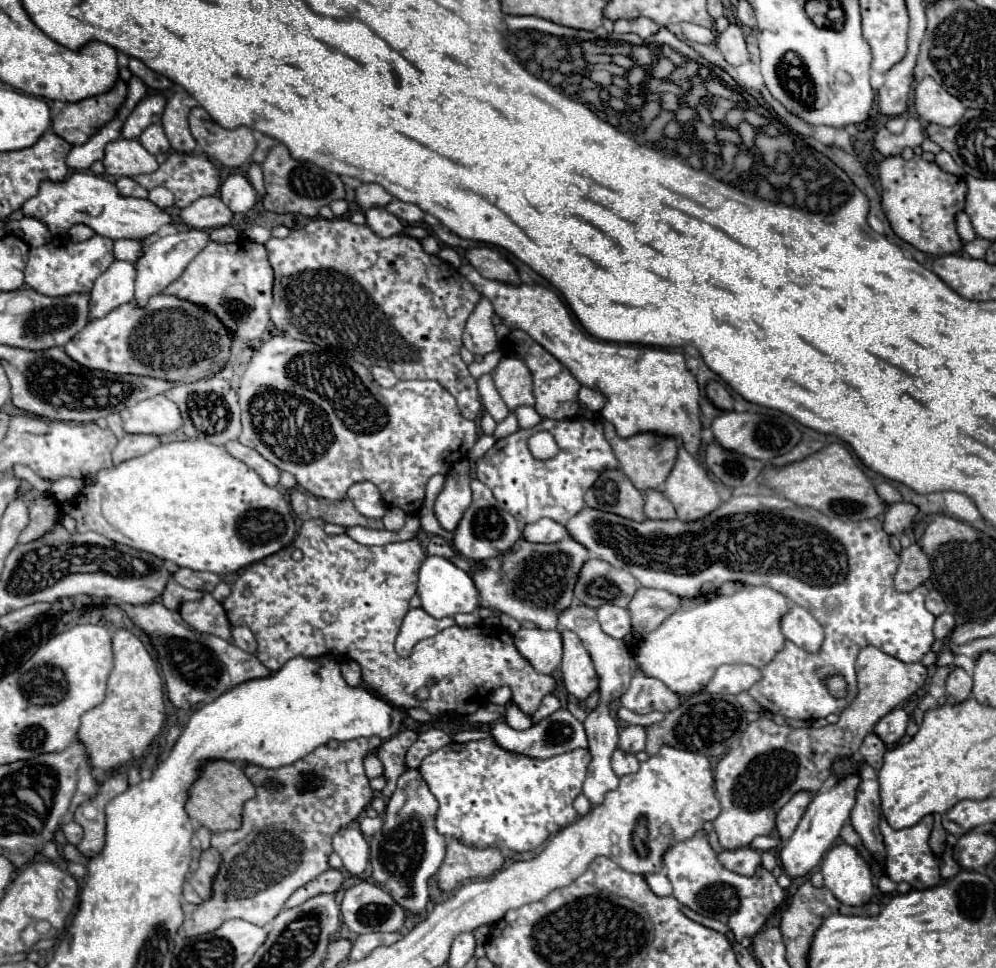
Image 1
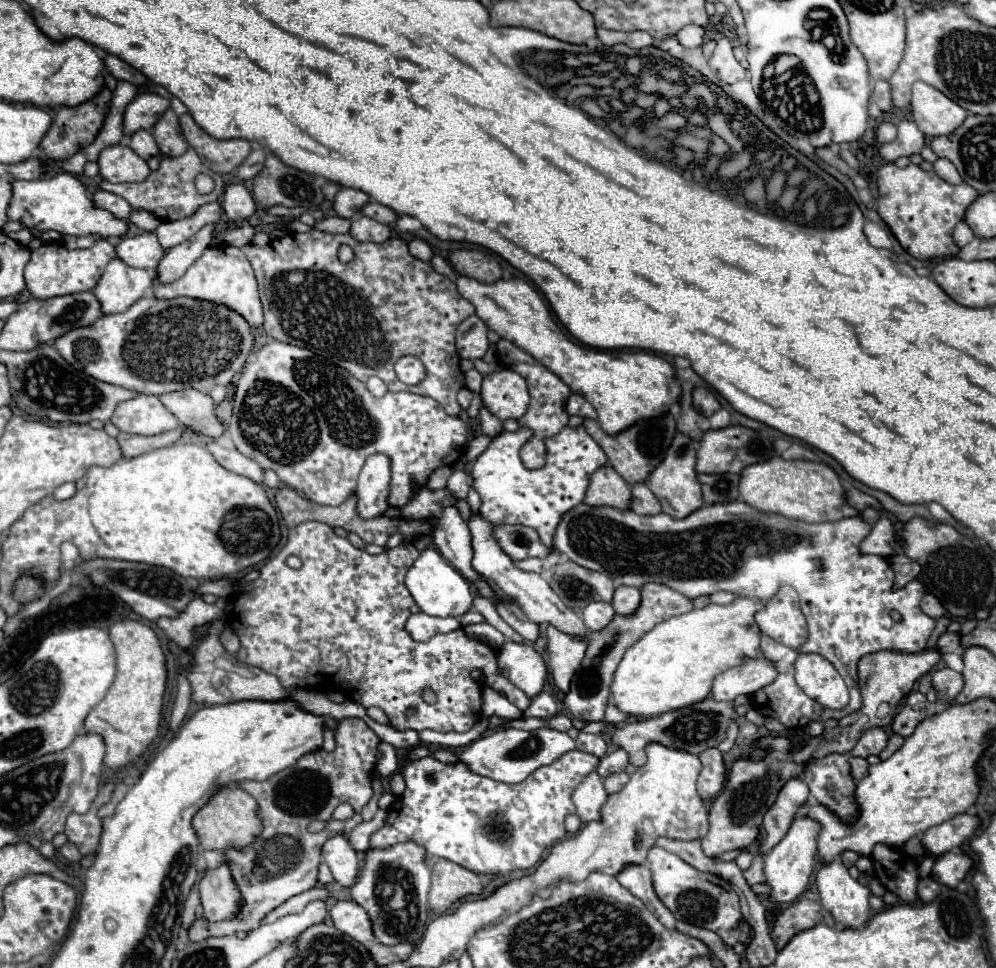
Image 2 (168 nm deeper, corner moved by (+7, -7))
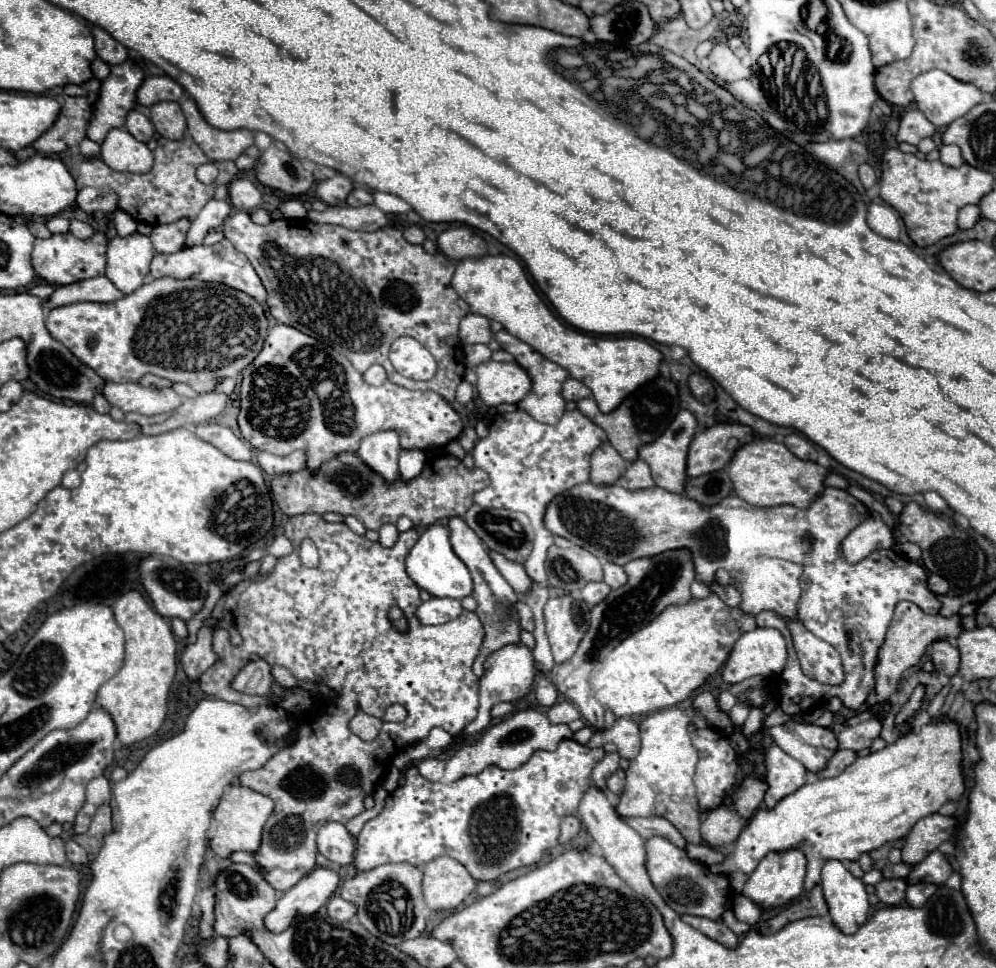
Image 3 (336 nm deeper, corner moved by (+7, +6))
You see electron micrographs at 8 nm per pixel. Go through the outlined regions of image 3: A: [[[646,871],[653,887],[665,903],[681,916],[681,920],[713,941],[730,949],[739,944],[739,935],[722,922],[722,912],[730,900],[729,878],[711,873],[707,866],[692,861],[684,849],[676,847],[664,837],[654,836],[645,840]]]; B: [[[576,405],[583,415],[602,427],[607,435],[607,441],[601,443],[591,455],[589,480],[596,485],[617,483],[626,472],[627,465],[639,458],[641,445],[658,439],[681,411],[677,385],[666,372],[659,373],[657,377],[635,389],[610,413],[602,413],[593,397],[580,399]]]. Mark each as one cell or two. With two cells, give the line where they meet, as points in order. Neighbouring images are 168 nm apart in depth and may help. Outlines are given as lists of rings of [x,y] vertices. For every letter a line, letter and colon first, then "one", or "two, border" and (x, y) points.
A: two, border (681, 916), (687, 913), (721, 920)
B: two, border (607, 439), (611, 446), (629, 462)

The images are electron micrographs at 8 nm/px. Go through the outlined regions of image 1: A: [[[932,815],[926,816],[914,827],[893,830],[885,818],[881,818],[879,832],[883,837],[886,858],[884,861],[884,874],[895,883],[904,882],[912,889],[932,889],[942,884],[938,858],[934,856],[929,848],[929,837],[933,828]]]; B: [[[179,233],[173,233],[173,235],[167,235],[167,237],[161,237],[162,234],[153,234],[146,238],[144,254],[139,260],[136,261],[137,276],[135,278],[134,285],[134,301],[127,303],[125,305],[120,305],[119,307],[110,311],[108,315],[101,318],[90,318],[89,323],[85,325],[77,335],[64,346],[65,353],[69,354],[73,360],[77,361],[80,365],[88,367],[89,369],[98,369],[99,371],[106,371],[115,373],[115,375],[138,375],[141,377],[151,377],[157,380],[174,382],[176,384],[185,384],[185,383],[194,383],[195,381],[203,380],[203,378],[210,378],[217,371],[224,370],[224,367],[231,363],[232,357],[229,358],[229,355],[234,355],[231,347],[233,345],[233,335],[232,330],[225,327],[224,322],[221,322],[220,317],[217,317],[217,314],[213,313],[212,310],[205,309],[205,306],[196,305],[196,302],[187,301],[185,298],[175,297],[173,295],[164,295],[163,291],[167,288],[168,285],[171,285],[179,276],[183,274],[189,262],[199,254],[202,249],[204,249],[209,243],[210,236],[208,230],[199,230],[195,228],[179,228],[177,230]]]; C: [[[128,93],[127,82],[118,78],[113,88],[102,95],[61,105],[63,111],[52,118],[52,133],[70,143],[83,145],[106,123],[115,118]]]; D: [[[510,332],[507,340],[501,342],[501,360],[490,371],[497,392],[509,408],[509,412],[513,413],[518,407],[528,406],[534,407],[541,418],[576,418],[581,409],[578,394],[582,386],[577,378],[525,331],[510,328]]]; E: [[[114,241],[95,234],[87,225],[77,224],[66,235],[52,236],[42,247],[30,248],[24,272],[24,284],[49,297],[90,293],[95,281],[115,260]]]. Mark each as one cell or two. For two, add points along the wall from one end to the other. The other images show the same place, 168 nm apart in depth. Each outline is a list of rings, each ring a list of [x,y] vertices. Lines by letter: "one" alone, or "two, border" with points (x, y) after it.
A: one
B: two, border (162, 292), (152, 296), (145, 305), (140, 305), (134, 301)
C: one
D: two, border (503, 355), (516, 356), (527, 367), (531, 375), (534, 406)
E: two, border (66, 234), (71, 241), (85, 240), (96, 234)

